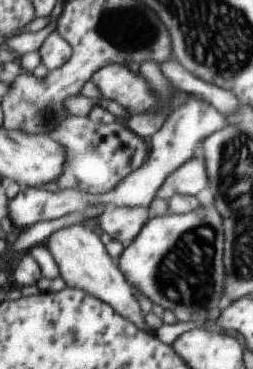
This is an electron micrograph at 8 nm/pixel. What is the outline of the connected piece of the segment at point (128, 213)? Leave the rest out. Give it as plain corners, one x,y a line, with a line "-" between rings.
108,206
93,223
99,224
103,233
119,240
126,247
138,238
138,234
142,232
141,228
145,228
143,224
147,222
147,214
149,214
149,208
145,206
129,208

